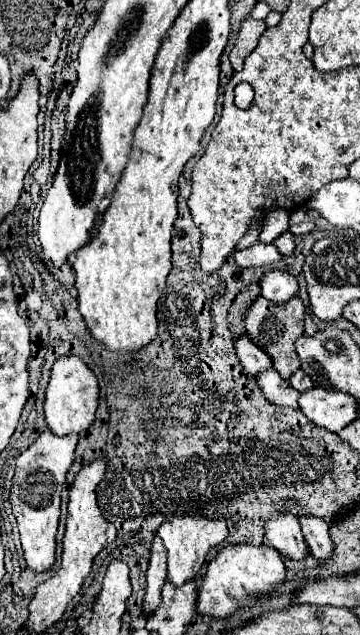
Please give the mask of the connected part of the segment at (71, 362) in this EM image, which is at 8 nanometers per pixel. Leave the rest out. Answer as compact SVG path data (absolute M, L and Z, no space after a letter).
M75 355L61 357L55 361L49 385L45 389L45 421L51 433L63 437L69 433L83 433L95 421L99 399L99 385L93 371Z

